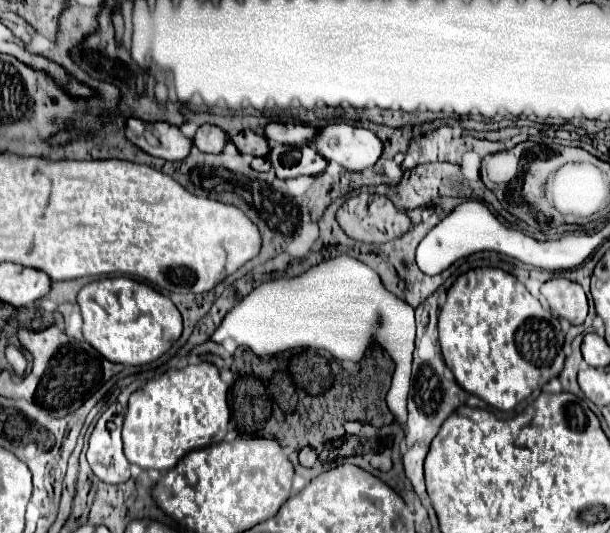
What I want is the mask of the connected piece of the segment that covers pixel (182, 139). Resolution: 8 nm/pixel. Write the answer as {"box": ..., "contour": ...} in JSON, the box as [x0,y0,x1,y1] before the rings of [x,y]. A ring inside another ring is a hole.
{"box":[124,117,194,161],"contour":[[[130,117],[124,127],[124,135],[142,151],[166,161],[182,161],[194,147],[192,137],[186,137],[178,125],[170,125],[164,121],[146,123]]]}

